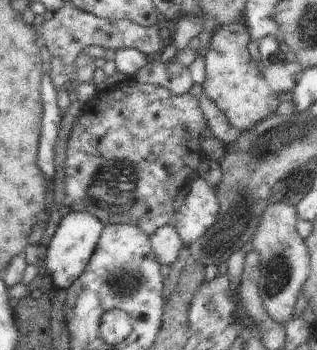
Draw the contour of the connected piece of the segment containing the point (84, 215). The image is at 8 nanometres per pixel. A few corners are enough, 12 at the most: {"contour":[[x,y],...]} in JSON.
{"contour":[[90,212],[62,218],[41,263],[56,290],[84,273],[102,222]]}

